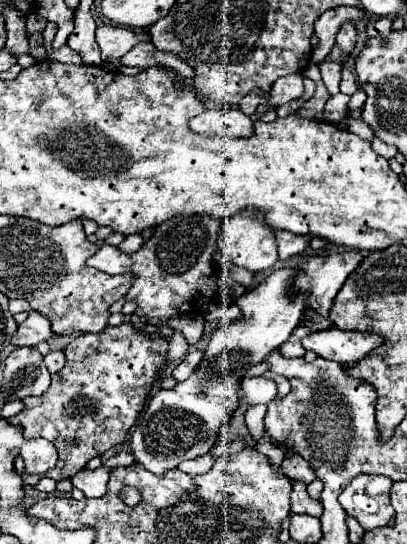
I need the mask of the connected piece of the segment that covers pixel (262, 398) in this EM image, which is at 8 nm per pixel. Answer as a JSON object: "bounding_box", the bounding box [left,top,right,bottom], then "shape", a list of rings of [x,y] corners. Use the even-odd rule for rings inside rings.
{"bounding_box":[242,377,276,405],"shape":[[[252,377],[242,379],[242,393],[248,405],[270,403],[276,397],[276,383],[270,377]]]}

